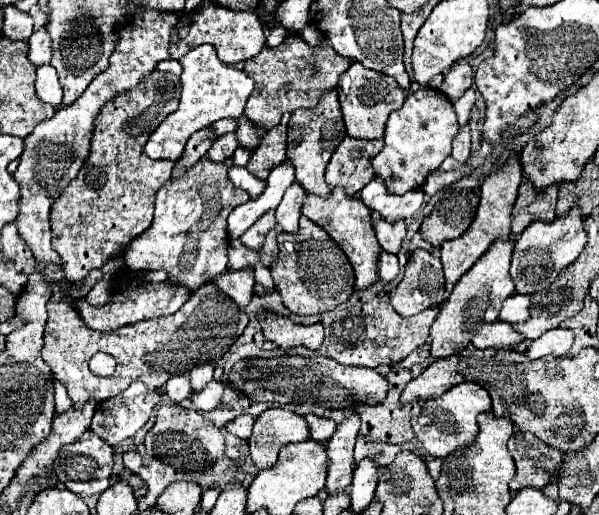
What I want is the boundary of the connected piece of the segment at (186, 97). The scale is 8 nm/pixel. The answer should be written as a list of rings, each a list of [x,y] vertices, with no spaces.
[[[210,44],[188,50],[180,58],[180,64],[182,64],[180,108],[174,114],[170,114],[150,134],[150,138],[144,146],[144,154],[152,160],[174,160],[176,162],[182,156],[184,146],[194,132],[198,132],[222,118],[238,118],[244,112],[248,96],[254,90],[254,80],[244,70],[222,64],[216,56],[216,48],[212,48]]]

